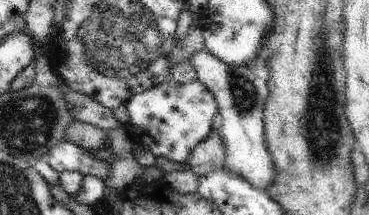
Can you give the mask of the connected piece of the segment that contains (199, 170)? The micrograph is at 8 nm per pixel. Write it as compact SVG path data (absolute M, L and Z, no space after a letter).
M216 123L209 132L208 138L195 146L185 162L190 166L189 170L199 178L223 168L226 149L220 138L221 134L217 130Z

